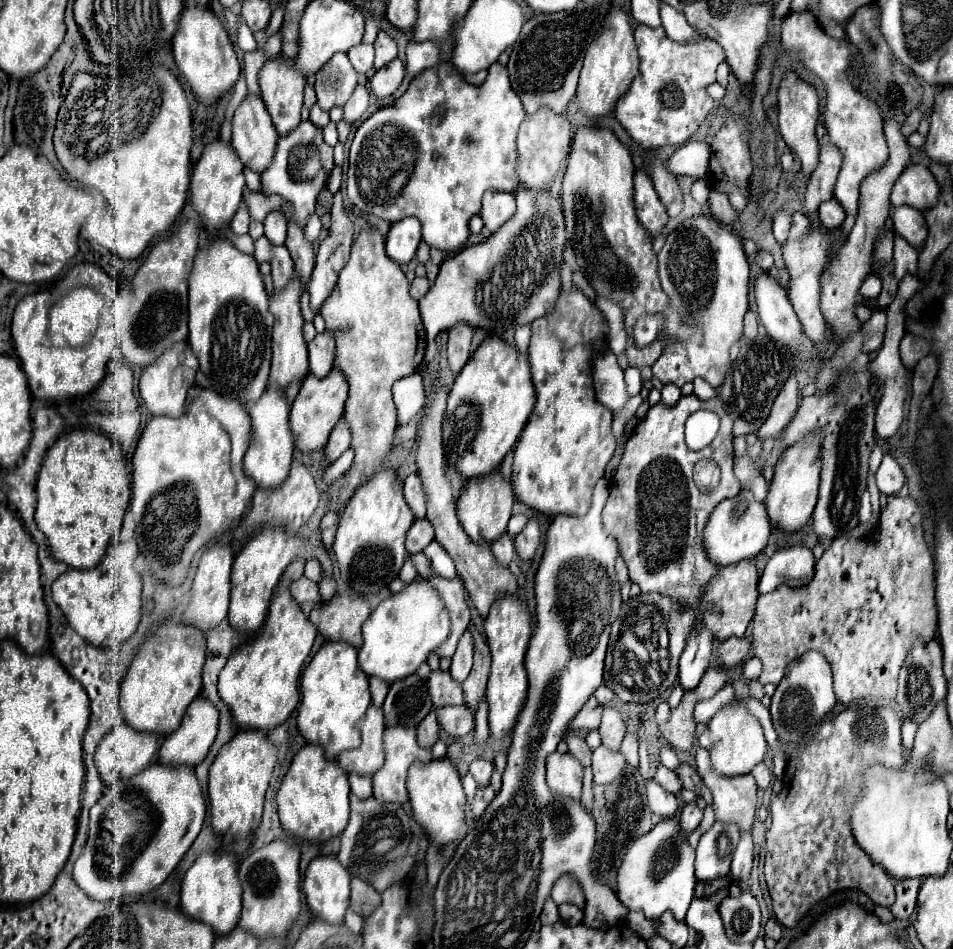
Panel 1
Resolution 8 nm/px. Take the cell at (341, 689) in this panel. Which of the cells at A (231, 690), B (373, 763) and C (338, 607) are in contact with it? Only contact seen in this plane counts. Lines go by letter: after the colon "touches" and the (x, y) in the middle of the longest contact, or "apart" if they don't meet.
A: touches (298, 684)
B: touches (360, 735)
C: touches (344, 641)

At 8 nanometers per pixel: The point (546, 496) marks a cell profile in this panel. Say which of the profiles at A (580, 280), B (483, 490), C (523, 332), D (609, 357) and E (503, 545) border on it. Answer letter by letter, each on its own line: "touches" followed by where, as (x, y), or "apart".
A: touches (584, 294)
B: touches (513, 490)
C: touches (530, 339)
D: touches (594, 387)
E: apart

